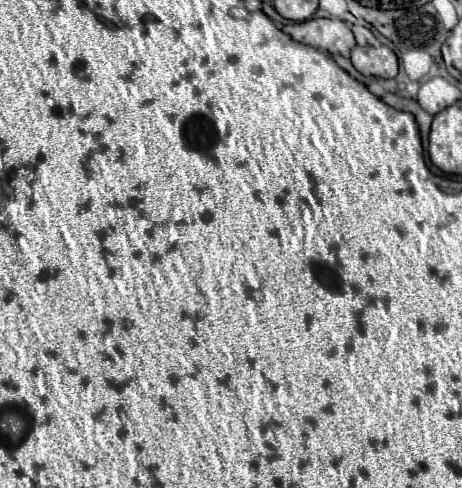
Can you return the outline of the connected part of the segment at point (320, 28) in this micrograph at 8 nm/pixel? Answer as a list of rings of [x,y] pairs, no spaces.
[[[308,19],[302,23],[288,23],[282,29],[298,43],[340,53],[344,57],[356,47],[352,31],[340,19]]]

